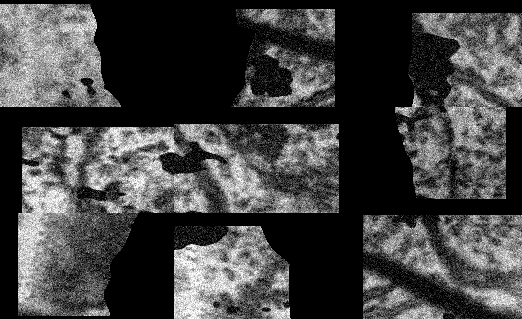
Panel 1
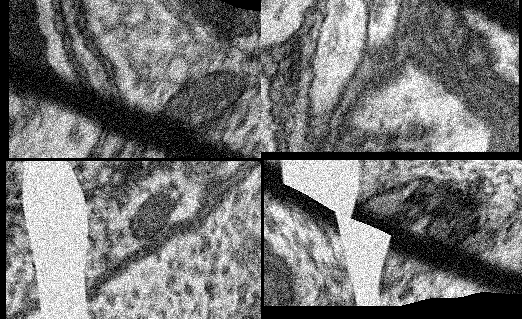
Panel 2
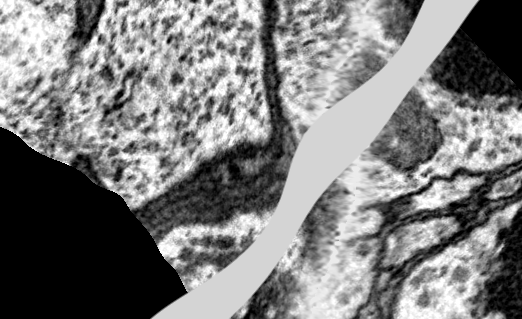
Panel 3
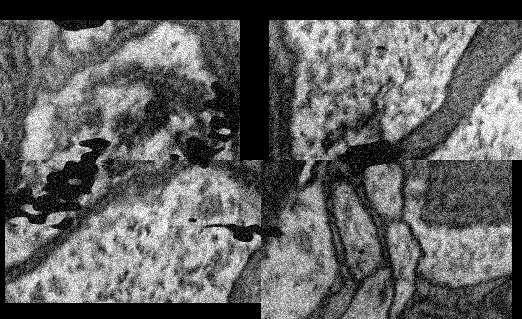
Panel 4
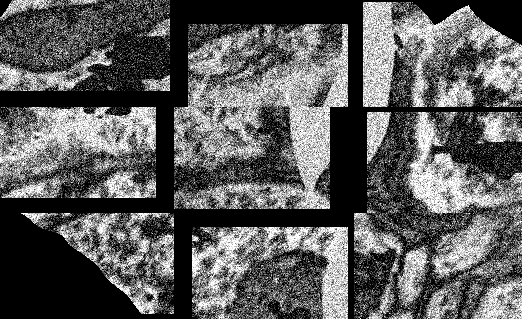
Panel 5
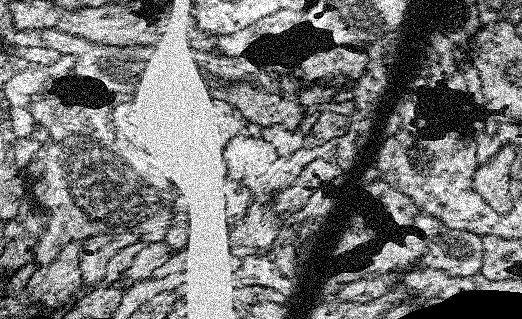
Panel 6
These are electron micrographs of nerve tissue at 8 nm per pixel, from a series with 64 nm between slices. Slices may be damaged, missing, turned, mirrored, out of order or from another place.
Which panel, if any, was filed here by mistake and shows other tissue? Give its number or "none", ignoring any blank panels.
6

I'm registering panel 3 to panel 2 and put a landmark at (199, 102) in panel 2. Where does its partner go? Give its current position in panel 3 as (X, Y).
(398, 122)

